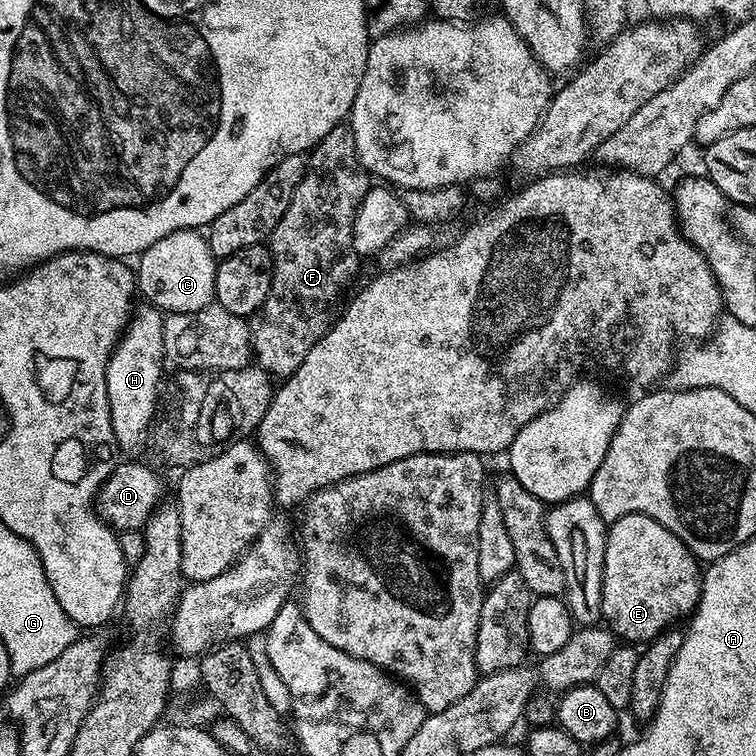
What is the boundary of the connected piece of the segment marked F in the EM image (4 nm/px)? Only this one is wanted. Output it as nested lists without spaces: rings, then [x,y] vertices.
[[[341,122],[311,149],[308,172],[302,178],[298,190],[294,190],[294,198],[290,198],[290,206],[286,214],[282,214],[282,222],[278,222],[270,237],[272,250],[270,294],[266,294],[266,302],[256,311],[255,316],[251,317],[250,325],[251,351],[254,353],[255,363],[273,377],[290,377],[294,370],[298,370],[298,366],[302,366],[314,342],[318,342],[330,327],[328,311],[331,310],[332,303],[343,294],[344,287],[355,278],[362,260],[352,245],[352,231],[356,211],[362,198],[366,198],[369,187],[370,174],[360,164],[352,129],[347,123]]]

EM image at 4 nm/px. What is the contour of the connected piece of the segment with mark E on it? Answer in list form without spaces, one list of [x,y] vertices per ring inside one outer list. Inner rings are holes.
[[[637,512],[611,521],[604,541],[600,614],[621,641],[653,640],[675,620],[691,617],[700,602],[701,583],[701,565],[666,526]]]

